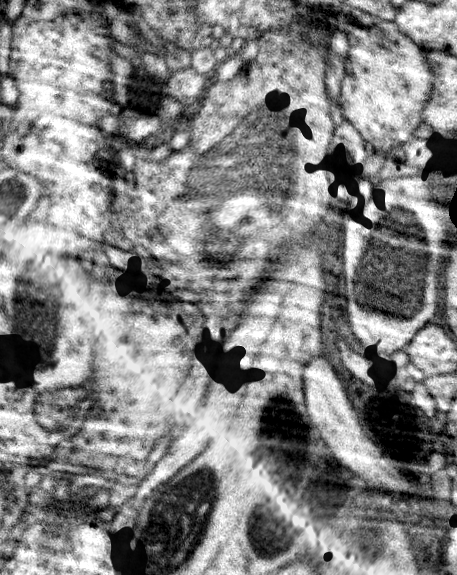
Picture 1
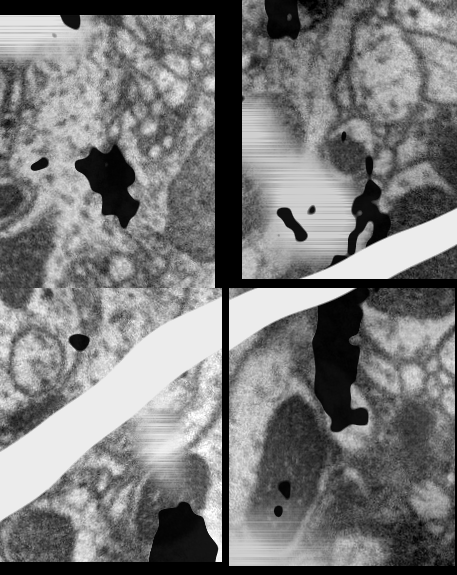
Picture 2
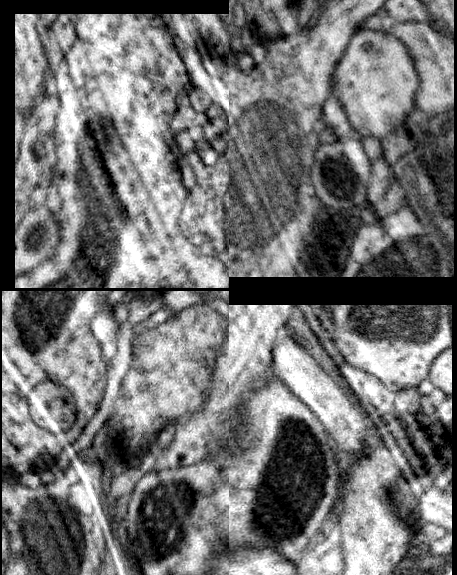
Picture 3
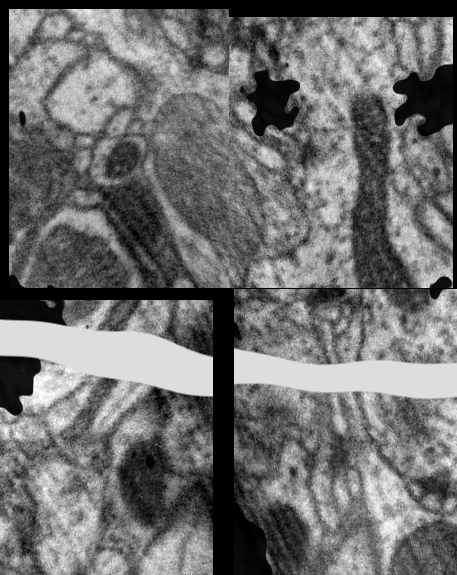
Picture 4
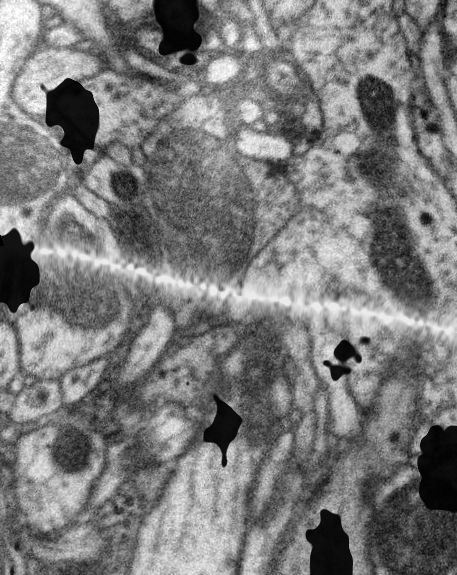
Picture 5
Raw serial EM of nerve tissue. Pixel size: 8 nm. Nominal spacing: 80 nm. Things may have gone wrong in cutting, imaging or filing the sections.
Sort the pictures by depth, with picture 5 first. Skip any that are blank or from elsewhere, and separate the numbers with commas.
5, 4, 3, 2, 1

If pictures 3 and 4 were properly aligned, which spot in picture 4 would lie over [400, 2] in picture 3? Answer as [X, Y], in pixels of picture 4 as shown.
[55, 27]

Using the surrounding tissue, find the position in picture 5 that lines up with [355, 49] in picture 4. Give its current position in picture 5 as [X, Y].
[369, 41]

